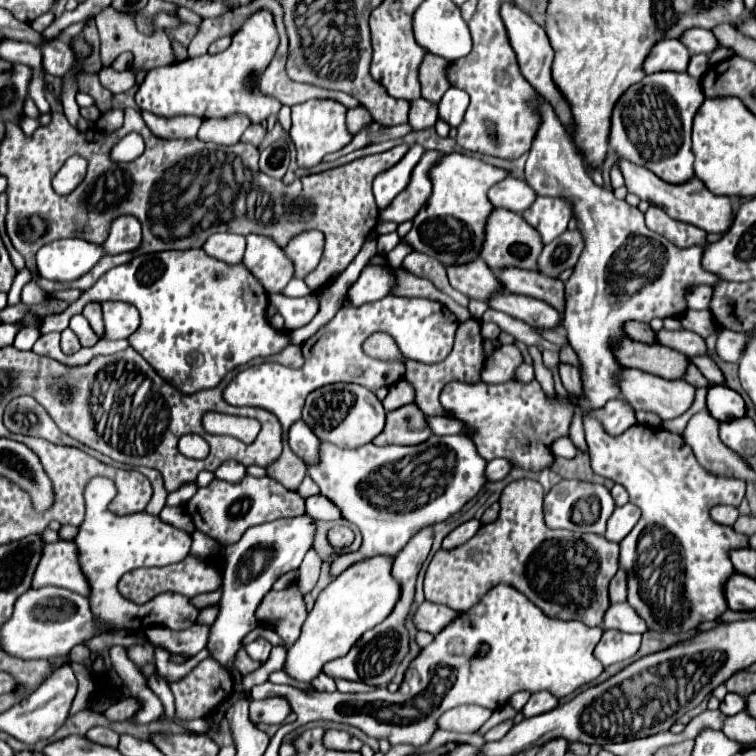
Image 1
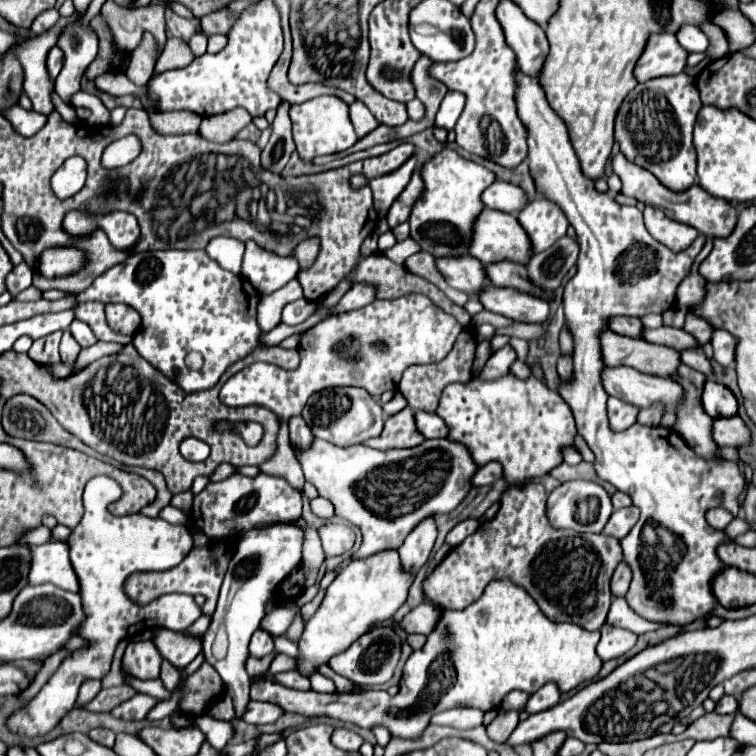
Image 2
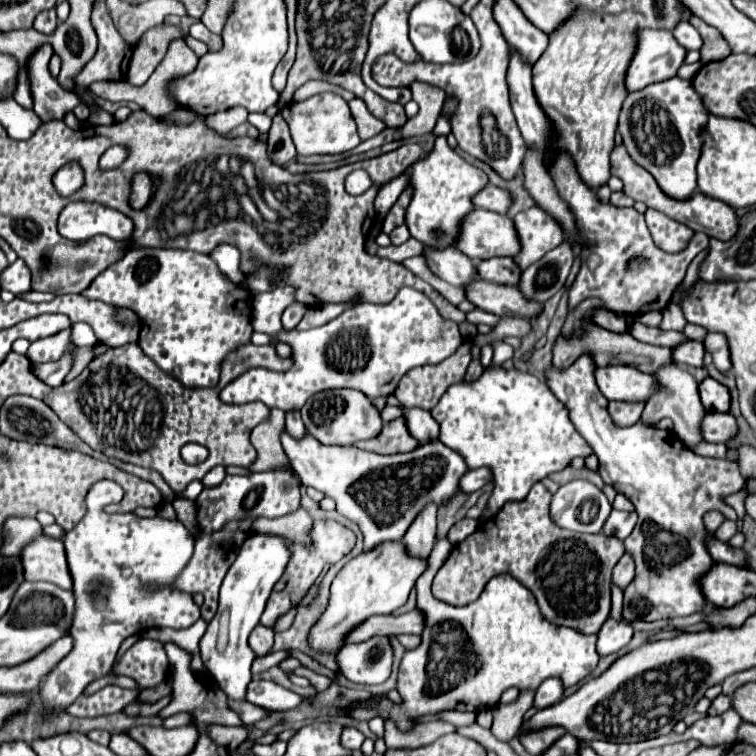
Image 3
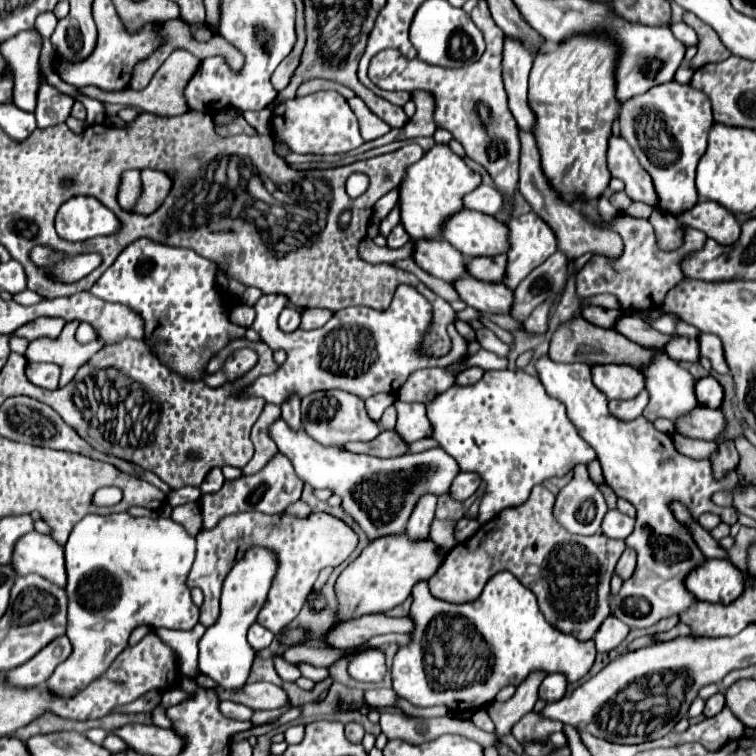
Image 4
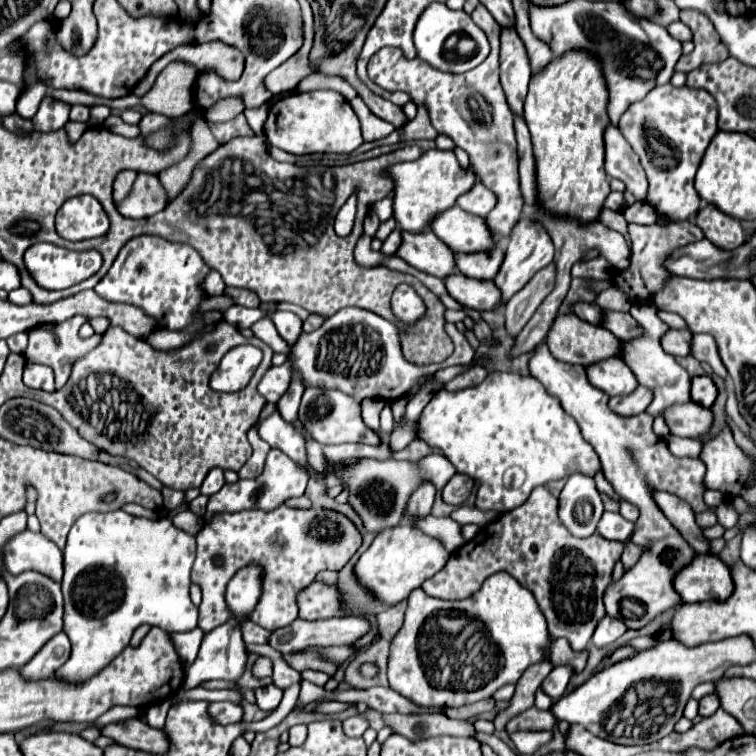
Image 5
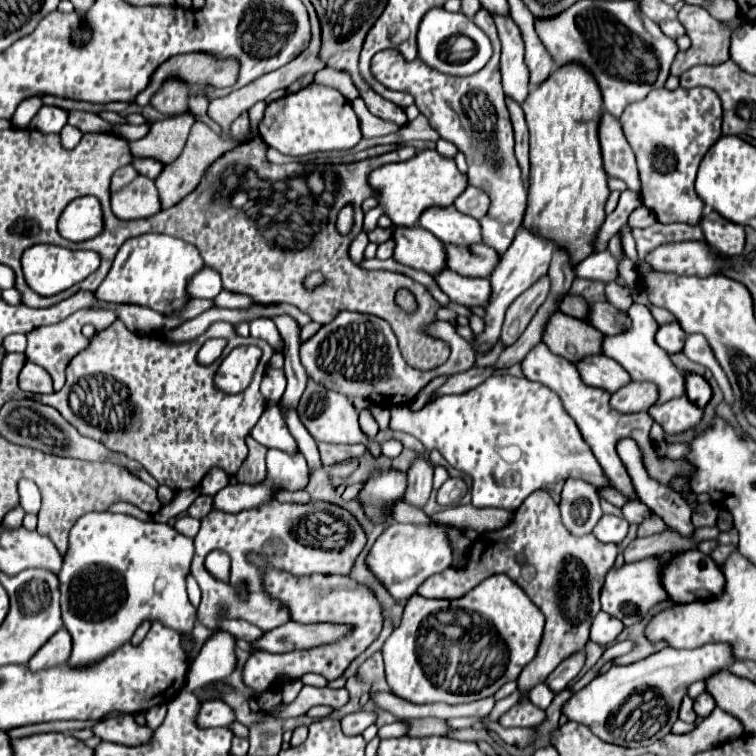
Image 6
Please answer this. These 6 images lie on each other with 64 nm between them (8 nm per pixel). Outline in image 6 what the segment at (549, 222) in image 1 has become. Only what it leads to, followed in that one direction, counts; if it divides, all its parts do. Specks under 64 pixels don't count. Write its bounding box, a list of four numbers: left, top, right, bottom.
[476,228,554,350]

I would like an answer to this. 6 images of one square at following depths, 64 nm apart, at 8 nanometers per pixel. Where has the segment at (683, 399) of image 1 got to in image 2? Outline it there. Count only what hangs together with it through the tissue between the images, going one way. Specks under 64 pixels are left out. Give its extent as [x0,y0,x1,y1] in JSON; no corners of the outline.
[602,366,684,428]

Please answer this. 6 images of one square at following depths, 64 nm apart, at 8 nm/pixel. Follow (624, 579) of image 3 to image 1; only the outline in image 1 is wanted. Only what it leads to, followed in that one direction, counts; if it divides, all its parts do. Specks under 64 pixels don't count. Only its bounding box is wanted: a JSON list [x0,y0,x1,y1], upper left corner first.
[610,570,626,604]

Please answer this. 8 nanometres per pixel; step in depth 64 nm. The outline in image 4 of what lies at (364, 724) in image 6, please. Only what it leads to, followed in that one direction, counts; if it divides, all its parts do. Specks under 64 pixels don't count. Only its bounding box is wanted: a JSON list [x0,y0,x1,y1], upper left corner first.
[346,724,364,744]

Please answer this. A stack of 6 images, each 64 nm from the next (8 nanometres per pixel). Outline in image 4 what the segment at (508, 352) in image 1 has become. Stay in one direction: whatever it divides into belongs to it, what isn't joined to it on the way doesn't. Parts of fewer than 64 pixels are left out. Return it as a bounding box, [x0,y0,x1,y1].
[476,328,510,358]

